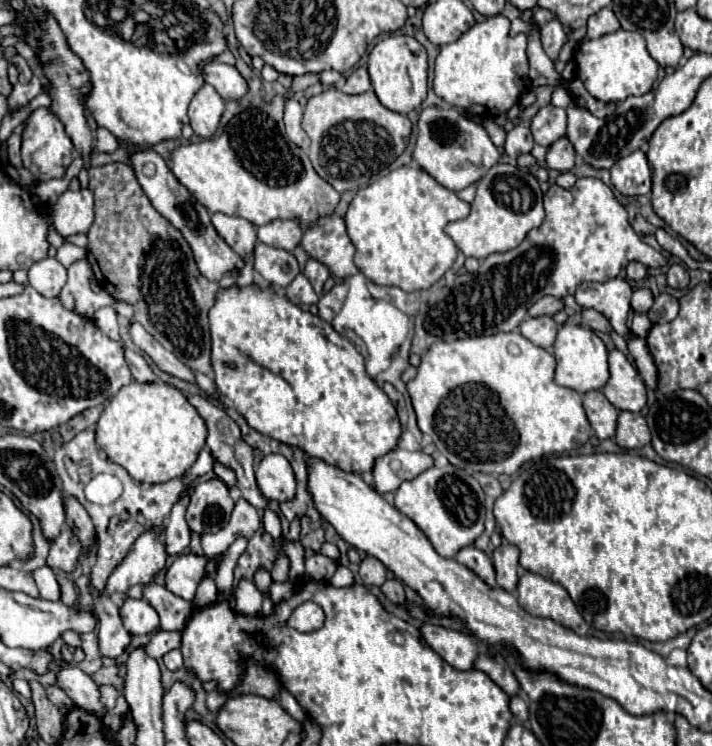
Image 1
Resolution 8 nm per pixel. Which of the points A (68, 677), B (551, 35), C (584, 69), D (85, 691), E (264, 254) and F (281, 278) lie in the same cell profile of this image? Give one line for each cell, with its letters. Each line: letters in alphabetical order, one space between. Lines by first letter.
A D
B
C
E F

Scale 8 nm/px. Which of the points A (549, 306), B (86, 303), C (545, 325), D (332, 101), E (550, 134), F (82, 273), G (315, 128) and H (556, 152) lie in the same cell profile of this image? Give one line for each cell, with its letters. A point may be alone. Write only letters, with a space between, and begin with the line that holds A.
A
B F
C
D G
E
H

